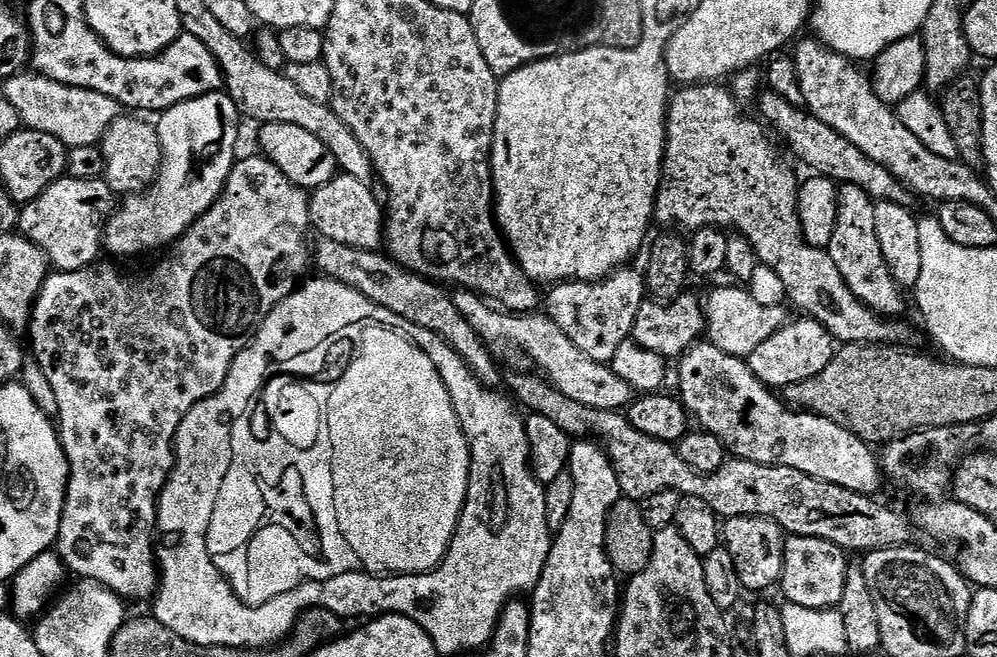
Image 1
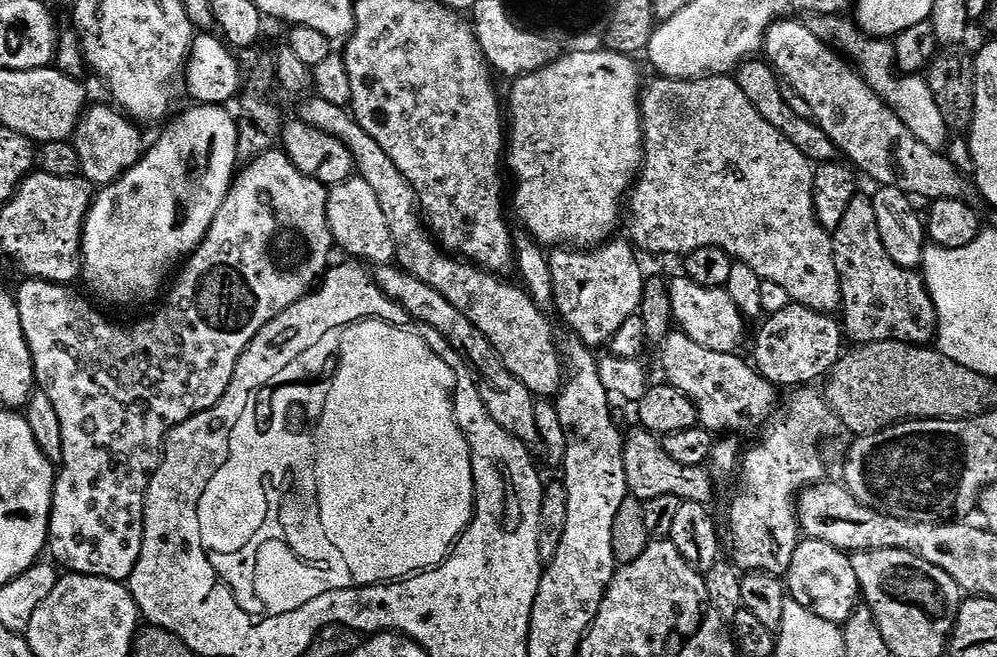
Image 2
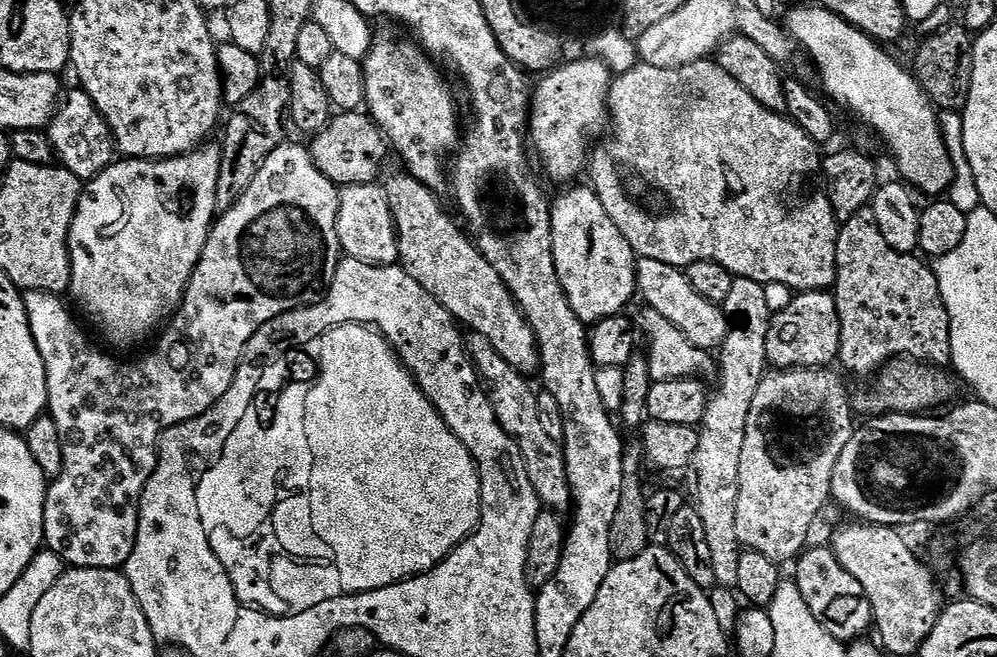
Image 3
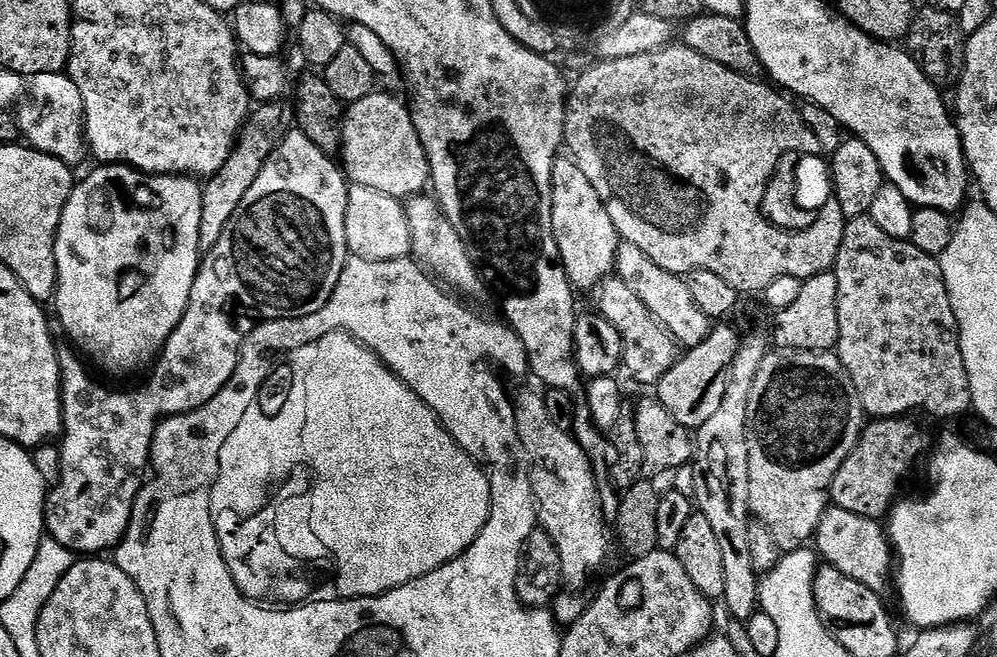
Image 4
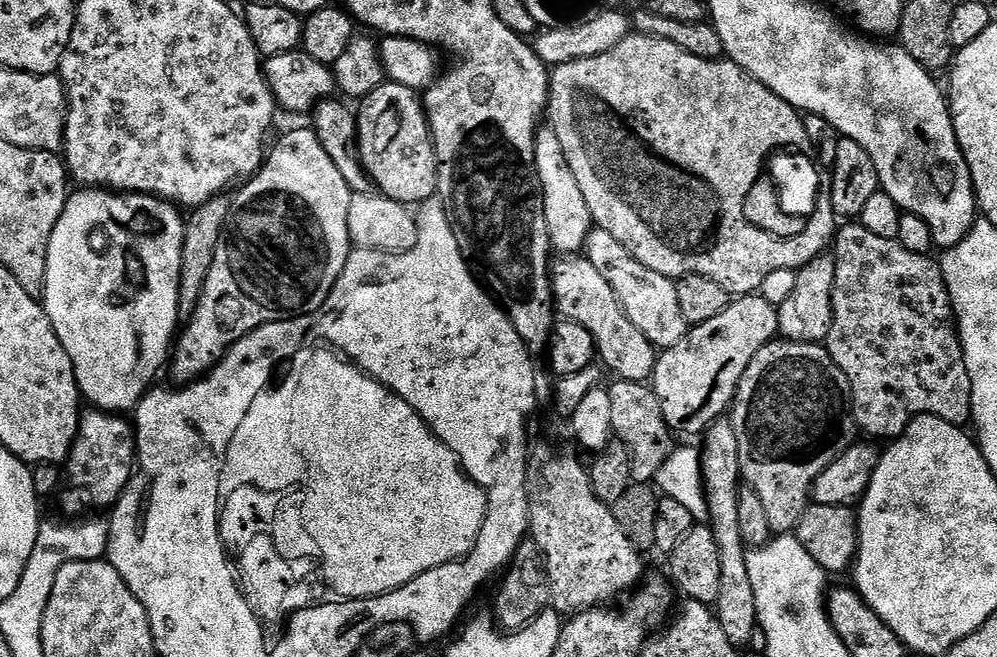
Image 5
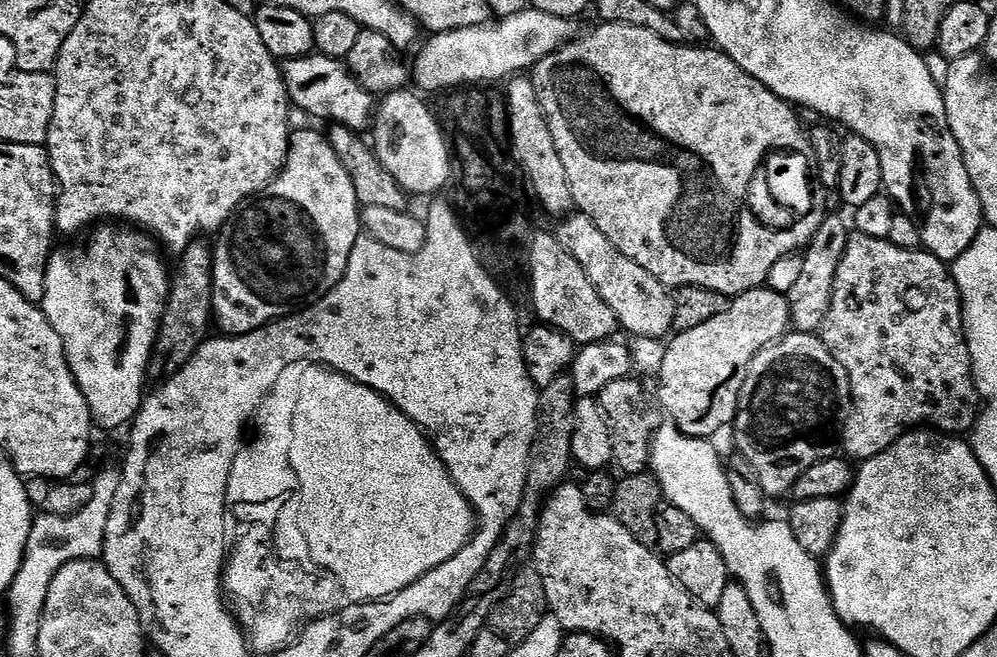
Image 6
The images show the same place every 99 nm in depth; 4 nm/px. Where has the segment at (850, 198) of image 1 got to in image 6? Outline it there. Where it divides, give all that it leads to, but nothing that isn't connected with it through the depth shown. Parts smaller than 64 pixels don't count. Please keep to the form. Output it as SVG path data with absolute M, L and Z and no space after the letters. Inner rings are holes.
M853 231L846 242L846 254L842 254L842 262L838 262L832 305L824 319L822 339L830 350L830 354L838 362L838 366L846 370L846 378L850 382L852 391L850 407L842 421L842 452L849 461L863 462L882 454L882 450L898 442L898 438L913 431L914 426L927 426L944 434L968 434L973 431L978 419L978 393L976 377L972 374L968 340L964 336L964 308L960 304L960 291L949 265L937 256L931 256L929 252L914 248L899 248L891 244L889 240L870 238L866 234Z

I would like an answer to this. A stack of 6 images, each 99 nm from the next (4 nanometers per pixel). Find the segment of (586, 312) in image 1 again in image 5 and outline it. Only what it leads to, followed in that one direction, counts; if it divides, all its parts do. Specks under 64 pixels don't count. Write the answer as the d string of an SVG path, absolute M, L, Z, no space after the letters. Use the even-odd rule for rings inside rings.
M550 126L541 127L537 131L536 165L540 188L544 192L546 230L550 234L553 249L560 254L579 253L587 245L588 236L594 227L590 206L586 206L586 198L578 186L578 178L574 178L574 170L570 170L570 162L566 162L562 142L558 142L558 134L554 134Z

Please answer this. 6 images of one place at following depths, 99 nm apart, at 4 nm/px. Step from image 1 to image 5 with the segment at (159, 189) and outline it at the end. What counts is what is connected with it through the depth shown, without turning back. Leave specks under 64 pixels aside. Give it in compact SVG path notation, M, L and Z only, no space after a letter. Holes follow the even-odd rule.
M81 187L76 191L69 195L66 206L62 210L62 218L58 218L58 226L54 226L54 234L50 234L50 246L46 258L46 282L42 297L44 312L54 326L54 334L58 334L58 342L62 342L66 354L70 354L70 362L74 366L74 378L76 385L80 387L81 397L87 403L89 400L92 403L89 405L93 409L113 414L128 414L139 404L145 392L149 391L153 383L151 380L159 374L160 367L163 364L165 367L169 363L170 353L174 347L174 337L182 320L178 282L182 274L182 242L186 220L179 207L169 204L158 196L147 196L141 192L114 192L107 188Z

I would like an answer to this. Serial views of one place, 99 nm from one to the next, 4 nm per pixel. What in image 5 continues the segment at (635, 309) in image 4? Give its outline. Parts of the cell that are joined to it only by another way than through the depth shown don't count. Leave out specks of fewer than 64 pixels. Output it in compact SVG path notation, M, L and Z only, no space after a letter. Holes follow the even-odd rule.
M564 254L559 258L553 259L552 296L556 299L557 313L563 319L570 322L578 322L578 326L585 328L594 338L599 363L605 369L608 367L616 375L616 378L629 380L635 384L651 381L652 372L656 369L658 350L646 338L646 334L642 334L642 330L638 330L638 326L634 326L634 322L630 322L630 318L626 318L626 310L622 310L622 302L618 302L618 294L614 294L614 289L610 286L610 282L606 282L604 275L588 261L587 255Z

